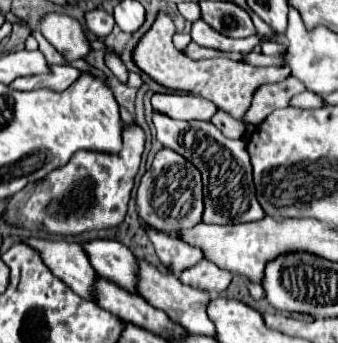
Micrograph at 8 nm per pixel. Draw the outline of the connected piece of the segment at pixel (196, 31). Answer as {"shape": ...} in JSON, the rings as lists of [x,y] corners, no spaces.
{"shape":[[[197,21],[191,25],[191,37],[195,43],[203,47],[213,47],[221,51],[239,51],[239,53],[249,53],[255,45],[261,45],[264,42],[270,42],[266,37],[260,35],[251,35],[244,39],[234,39],[217,33],[211,29],[205,21]]]}

